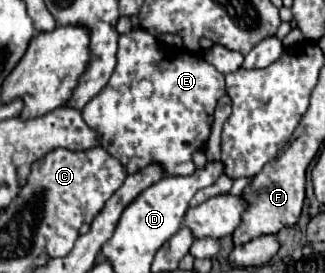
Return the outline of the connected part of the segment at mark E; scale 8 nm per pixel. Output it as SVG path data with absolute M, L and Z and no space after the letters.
M133 28L129 34L119 38L117 66L107 86L87 102L81 114L87 126L99 134L101 148L117 158L127 174L135 174L149 164L159 164L165 176L189 176L195 172L193 152L205 148L211 134L217 100L225 94L225 90L225 76L213 64L203 60L203 56L167 48L147 30Z

